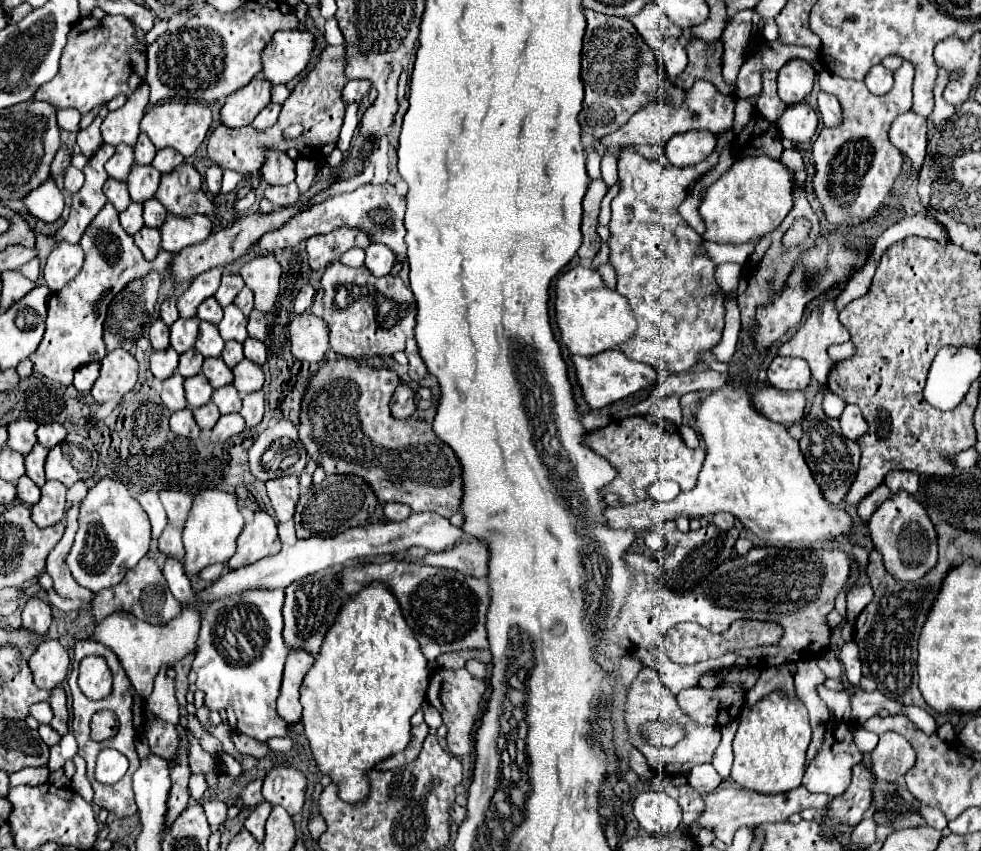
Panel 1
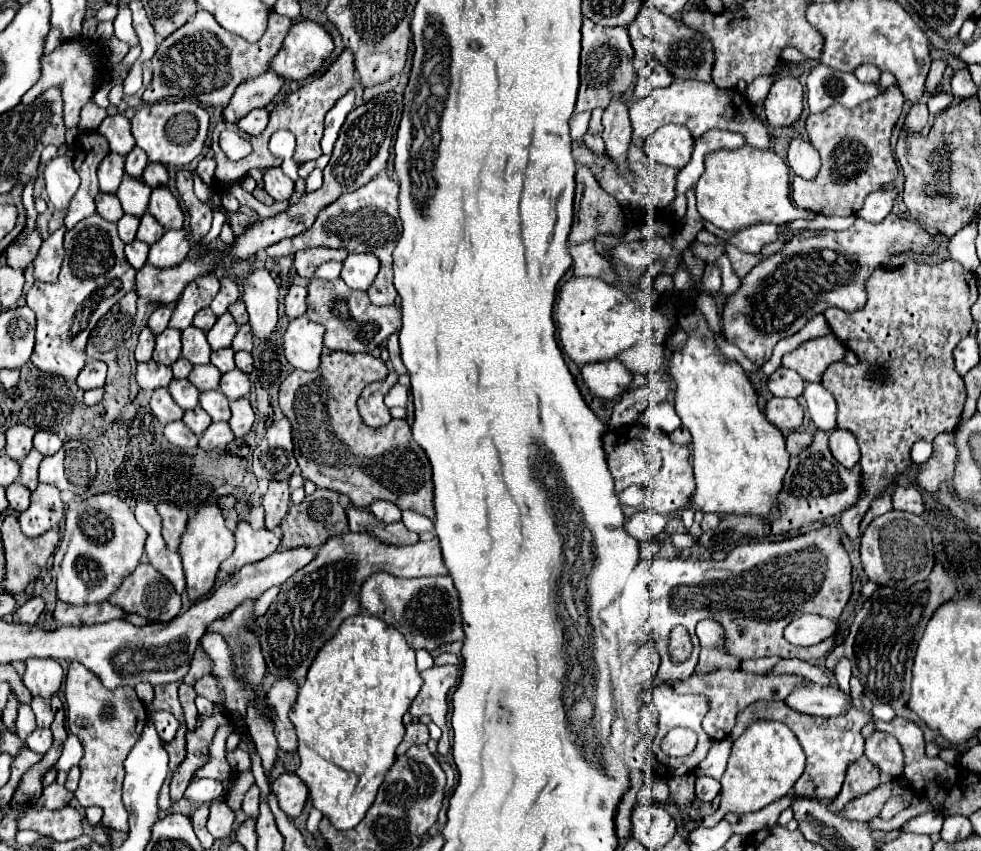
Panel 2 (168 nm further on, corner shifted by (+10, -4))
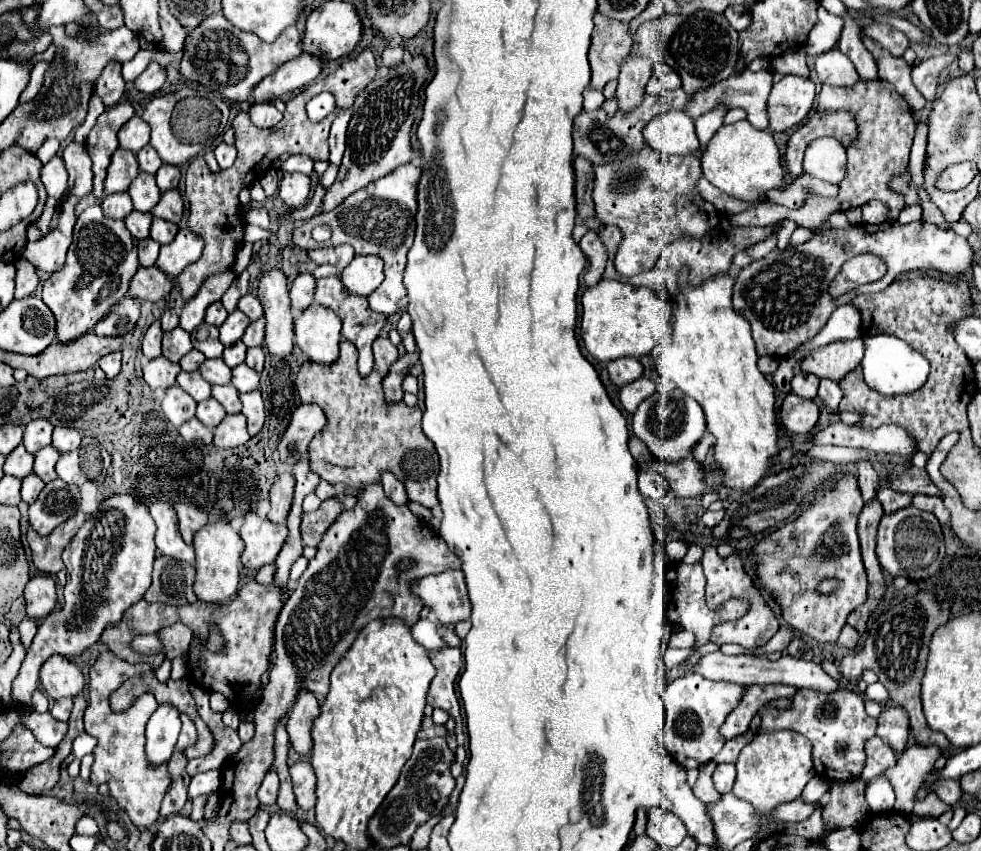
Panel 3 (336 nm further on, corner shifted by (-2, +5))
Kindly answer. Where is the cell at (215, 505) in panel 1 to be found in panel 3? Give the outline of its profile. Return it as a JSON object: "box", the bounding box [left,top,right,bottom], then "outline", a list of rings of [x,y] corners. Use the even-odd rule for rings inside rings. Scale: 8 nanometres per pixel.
{"box":[194,517,244,603],"outline":[[[220,517],[214,523],[204,525],[194,537],[194,549],[196,549],[196,583],[194,593],[200,601],[206,603],[222,603],[228,597],[232,597],[238,591],[238,573],[240,573],[240,553],[244,549],[244,543],[240,541],[240,535],[230,527],[230,523]]]}

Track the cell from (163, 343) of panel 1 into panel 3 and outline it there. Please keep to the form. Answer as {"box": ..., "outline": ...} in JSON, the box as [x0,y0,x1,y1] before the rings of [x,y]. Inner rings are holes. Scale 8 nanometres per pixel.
{"box":[142,321,162,359],"outline":[[[154,321],[142,341],[142,351],[146,355],[146,359],[156,359],[160,357],[160,339],[162,339],[162,329],[160,329],[160,321]]]}

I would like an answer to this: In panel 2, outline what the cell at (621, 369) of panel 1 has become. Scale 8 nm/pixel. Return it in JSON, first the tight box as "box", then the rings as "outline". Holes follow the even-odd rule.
{"box":[582,360,632,400],"outline":[[[620,360],[586,364],[582,368],[582,376],[590,392],[604,400],[620,396],[624,390],[628,390],[632,382],[632,372]]]}

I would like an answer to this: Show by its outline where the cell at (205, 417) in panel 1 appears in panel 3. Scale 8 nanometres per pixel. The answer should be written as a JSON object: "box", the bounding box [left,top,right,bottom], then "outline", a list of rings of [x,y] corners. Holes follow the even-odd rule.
{"box":[196,397,226,429],"outline":[[[210,397],[210,399],[202,401],[202,403],[198,403],[196,417],[198,417],[204,425],[208,425],[210,429],[214,429],[214,427],[224,419],[224,415],[226,415],[224,407],[222,407],[214,397]]]}

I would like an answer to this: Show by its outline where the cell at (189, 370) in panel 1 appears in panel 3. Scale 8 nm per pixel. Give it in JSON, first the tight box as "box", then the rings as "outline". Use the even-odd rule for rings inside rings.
{"box":[180,349,206,371],"outline":[[[192,349],[190,353],[186,353],[184,359],[180,359],[180,367],[182,367],[184,371],[196,371],[196,369],[202,365],[204,359],[206,359],[206,357],[204,357],[200,351]]]}

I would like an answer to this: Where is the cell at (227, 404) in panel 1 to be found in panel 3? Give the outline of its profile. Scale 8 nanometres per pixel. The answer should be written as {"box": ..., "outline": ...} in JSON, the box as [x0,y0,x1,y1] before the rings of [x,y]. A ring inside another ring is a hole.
{"box":[212,385,242,413],"outline":[[[214,385],[212,387],[212,397],[216,401],[220,401],[220,405],[226,409],[226,413],[240,413],[242,409],[242,403],[240,403],[240,393],[236,387],[232,385]]]}

